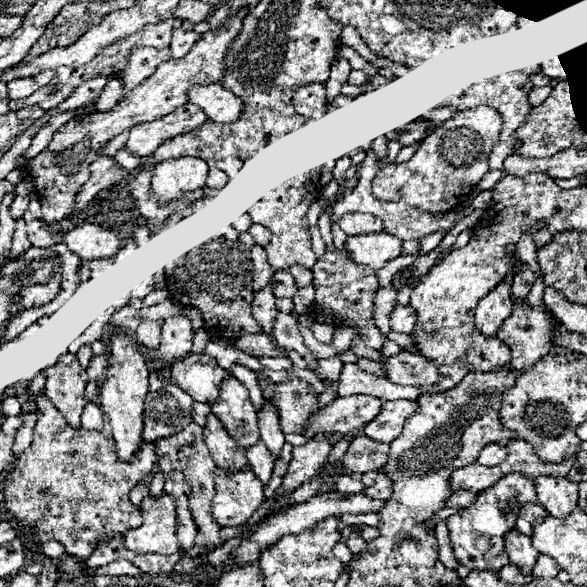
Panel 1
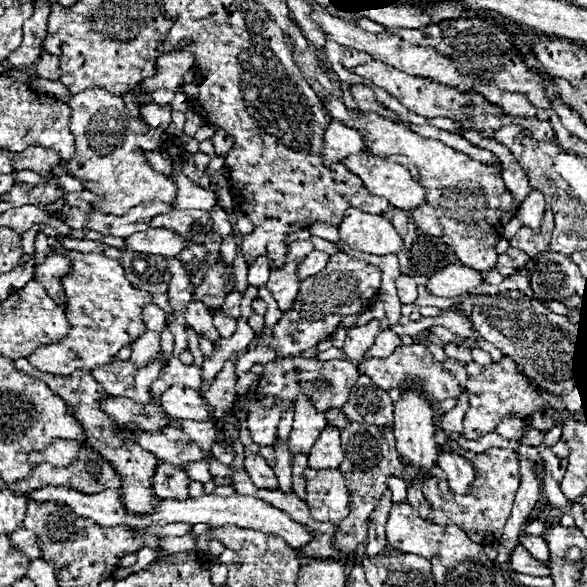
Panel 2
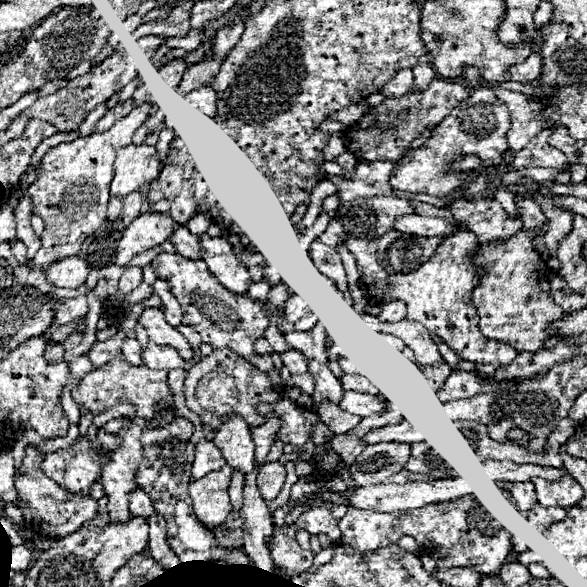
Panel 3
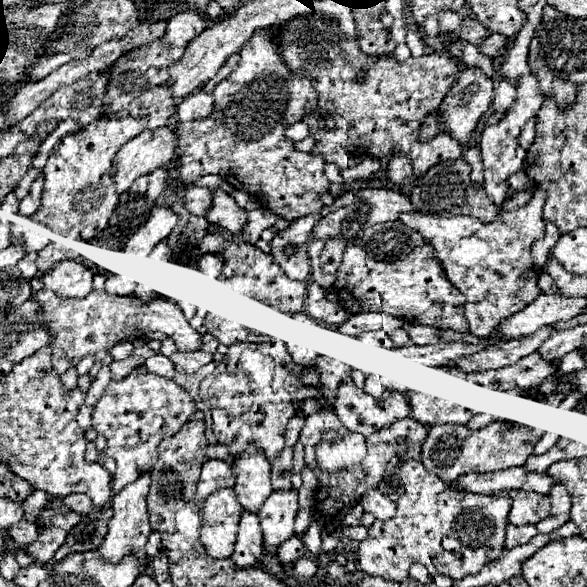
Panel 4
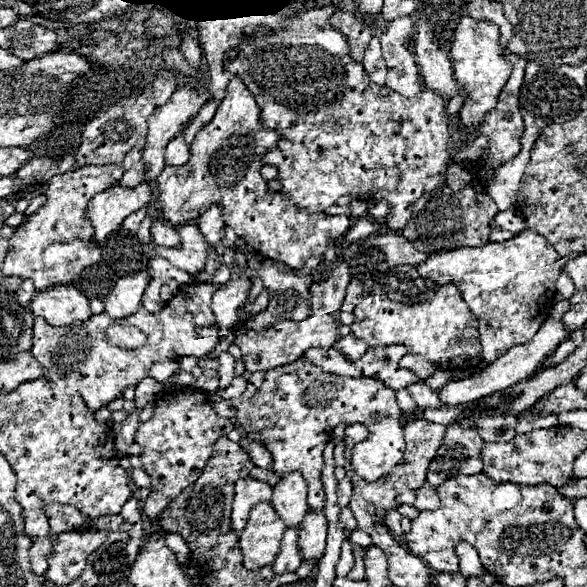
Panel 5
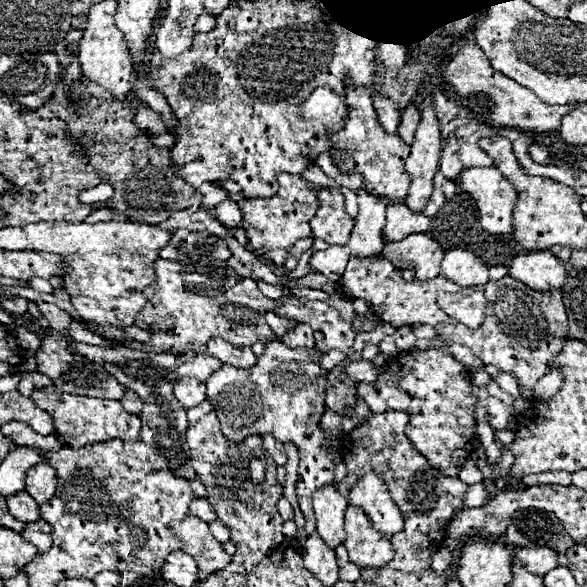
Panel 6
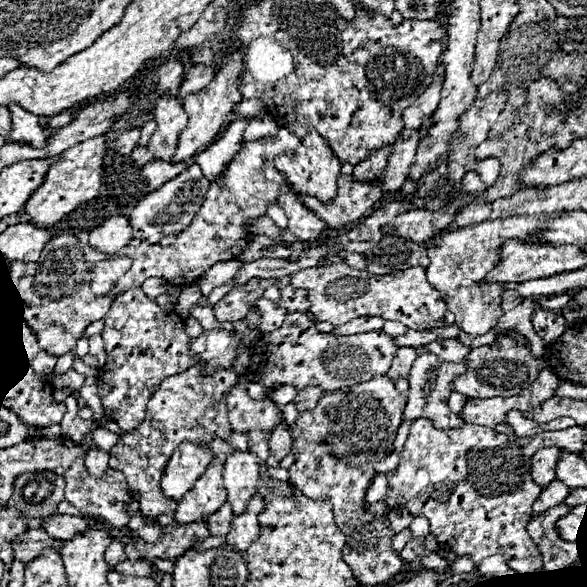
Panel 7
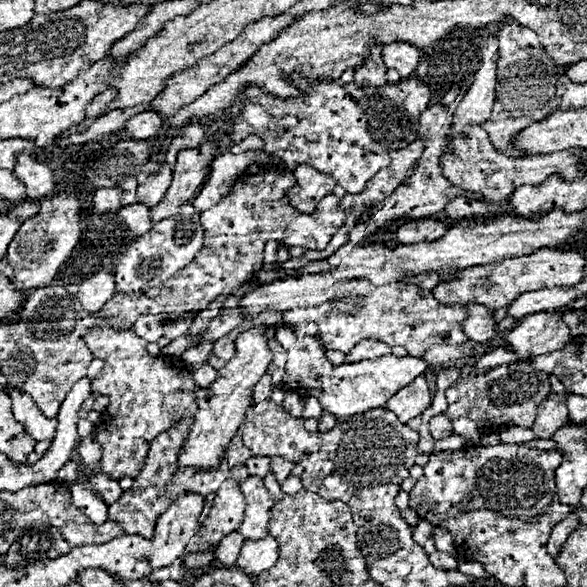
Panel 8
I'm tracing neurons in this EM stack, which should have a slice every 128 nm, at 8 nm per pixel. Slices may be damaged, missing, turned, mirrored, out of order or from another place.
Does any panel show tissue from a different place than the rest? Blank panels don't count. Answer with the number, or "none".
none

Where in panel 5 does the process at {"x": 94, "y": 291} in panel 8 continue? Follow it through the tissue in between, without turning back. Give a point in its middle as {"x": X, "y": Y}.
{"x": 128, "y": 295}

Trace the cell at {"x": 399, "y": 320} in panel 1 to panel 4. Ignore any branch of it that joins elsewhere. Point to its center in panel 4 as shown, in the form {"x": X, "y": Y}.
{"x": 373, "y": 321}

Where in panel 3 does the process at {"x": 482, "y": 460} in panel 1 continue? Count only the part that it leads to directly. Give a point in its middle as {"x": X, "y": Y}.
{"x": 498, "y": 432}

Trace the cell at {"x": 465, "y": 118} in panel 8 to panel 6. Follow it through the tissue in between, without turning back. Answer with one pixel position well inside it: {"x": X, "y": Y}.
{"x": 103, "y": 57}

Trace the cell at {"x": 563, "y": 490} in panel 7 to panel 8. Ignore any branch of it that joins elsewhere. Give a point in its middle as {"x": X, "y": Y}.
{"x": 561, "y": 532}

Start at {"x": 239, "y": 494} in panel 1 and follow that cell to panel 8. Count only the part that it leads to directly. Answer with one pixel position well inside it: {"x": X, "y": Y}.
{"x": 227, "y": 515}

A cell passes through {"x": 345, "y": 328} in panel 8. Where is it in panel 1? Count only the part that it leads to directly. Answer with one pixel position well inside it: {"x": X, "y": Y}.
{"x": 445, "y": 300}

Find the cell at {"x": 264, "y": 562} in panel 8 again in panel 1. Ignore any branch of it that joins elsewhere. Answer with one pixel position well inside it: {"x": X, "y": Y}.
{"x": 307, "y": 459}

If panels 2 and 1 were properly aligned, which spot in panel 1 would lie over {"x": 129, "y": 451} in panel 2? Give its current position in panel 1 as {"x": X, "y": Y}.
{"x": 429, "y": 449}

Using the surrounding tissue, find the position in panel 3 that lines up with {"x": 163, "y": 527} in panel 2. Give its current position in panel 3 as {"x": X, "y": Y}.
{"x": 372, "y": 511}

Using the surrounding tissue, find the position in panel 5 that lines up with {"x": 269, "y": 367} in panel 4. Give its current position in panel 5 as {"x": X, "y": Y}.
{"x": 302, "y": 383}

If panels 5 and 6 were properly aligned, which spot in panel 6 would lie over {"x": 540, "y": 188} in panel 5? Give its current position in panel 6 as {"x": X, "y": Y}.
{"x": 39, "y": 169}

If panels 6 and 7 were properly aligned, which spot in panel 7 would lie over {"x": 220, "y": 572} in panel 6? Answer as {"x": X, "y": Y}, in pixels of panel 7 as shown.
{"x": 361, "y": 529}

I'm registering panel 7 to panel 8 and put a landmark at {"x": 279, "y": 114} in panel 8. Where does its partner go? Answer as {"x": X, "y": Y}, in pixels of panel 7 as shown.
{"x": 284, "y": 68}

